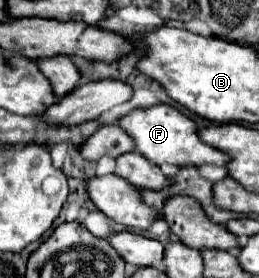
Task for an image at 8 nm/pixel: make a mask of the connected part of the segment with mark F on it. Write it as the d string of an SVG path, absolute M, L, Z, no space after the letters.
M155 104L149 108L133 108L129 114L121 116L117 124L133 138L135 150L145 156L149 162L155 162L157 166L171 164L171 166L199 166L199 164L215 164L225 166L229 162L229 156L215 150L213 146L201 142L197 138L197 126L193 120L189 120L185 114L181 114L177 108L169 104Z

